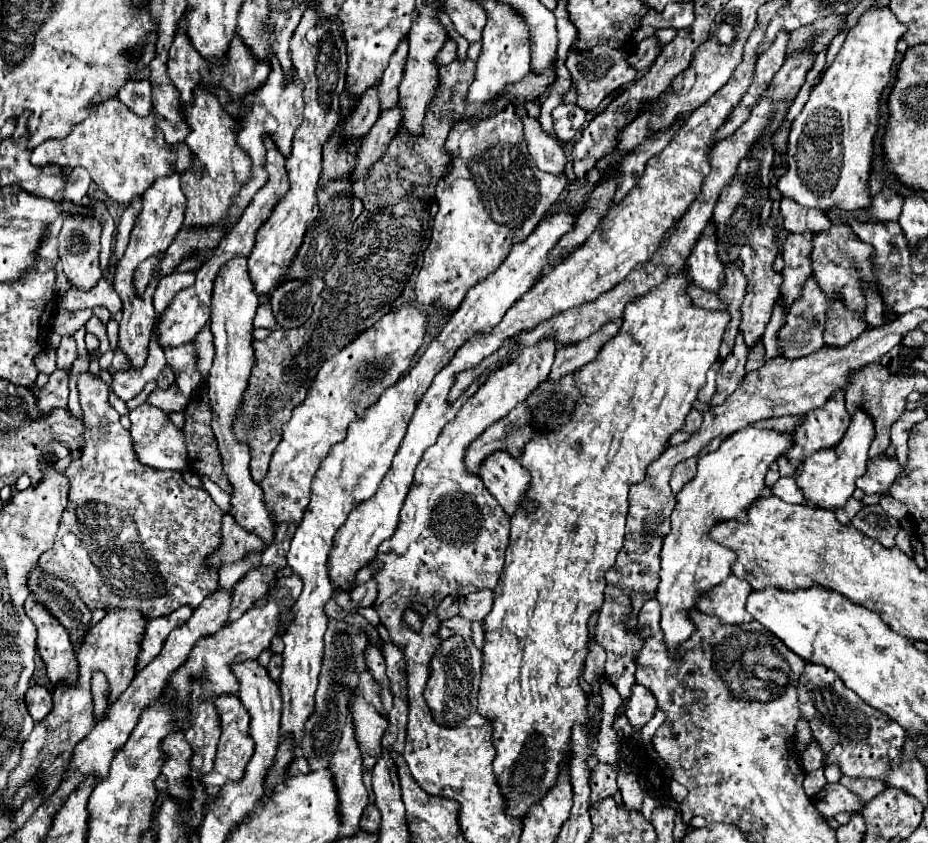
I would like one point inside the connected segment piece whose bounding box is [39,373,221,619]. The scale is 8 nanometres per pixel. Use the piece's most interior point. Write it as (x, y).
(131, 537)

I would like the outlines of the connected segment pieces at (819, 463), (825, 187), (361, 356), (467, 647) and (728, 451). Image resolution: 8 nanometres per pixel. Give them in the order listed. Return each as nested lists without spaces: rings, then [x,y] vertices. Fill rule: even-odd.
[[[855,413],[839,445],[835,445],[833,449],[823,449],[821,453],[813,453],[813,457],[807,457],[805,465],[801,465],[801,471],[795,479],[797,487],[805,497],[805,503],[829,511],[843,507],[851,497],[851,493],[855,491],[855,481],[867,471],[867,461],[869,461],[867,451],[873,437],[875,437],[875,429],[871,417],[867,417],[865,413]]]
[[[869,7],[857,21],[853,29],[849,29],[847,39],[837,53],[835,61],[825,69],[819,83],[813,87],[809,101],[805,103],[803,111],[795,117],[791,135],[789,135],[789,149],[787,149],[787,173],[779,177],[777,189],[783,197],[789,197],[805,207],[815,209],[863,209],[869,205],[869,171],[871,171],[871,155],[873,155],[873,137],[879,125],[879,95],[889,83],[889,71],[895,59],[895,45],[897,39],[903,37],[907,27],[895,17],[895,13],[885,7]]]
[[[413,303],[391,311],[377,321],[377,325],[361,333],[345,349],[325,361],[317,371],[305,401],[293,409],[293,417],[285,425],[283,439],[269,463],[269,473],[261,481],[267,509],[275,515],[277,523],[301,523],[305,505],[309,505],[311,499],[311,481],[321,461],[337,441],[347,437],[349,423],[377,403],[381,393],[395,385],[411,367],[413,357],[425,339],[427,317],[427,311],[417,309]]]
[[[453,635],[441,641],[439,649],[431,657],[429,681],[425,687],[425,701],[435,721],[441,721],[441,725],[469,725],[469,727],[481,727],[485,723],[485,719],[481,719],[479,713],[475,713],[477,685],[481,679],[481,661],[483,653],[473,645],[471,637]]]
[[[753,425],[735,431],[723,439],[721,447],[713,453],[699,457],[697,475],[677,493],[677,507],[671,513],[671,533],[665,537],[661,549],[661,583],[655,599],[661,603],[661,629],[665,645],[671,653],[695,633],[691,611],[697,607],[699,597],[725,581],[731,575],[735,553],[707,537],[713,521],[745,519],[745,509],[765,489],[765,473],[771,463],[777,461],[793,447],[793,435],[769,429],[757,429]]]

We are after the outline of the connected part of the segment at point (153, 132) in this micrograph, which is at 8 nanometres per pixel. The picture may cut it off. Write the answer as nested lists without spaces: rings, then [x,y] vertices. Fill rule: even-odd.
[[[111,97],[109,101],[103,101],[101,105],[97,105],[97,109],[83,121],[77,123],[73,127],[73,131],[65,137],[65,139],[49,139],[43,141],[39,147],[33,149],[33,165],[37,167],[45,167],[47,163],[51,165],[69,165],[69,167],[85,167],[91,175],[91,181],[113,201],[117,203],[131,203],[133,199],[141,197],[141,193],[157,179],[157,177],[169,177],[173,173],[183,175],[191,165],[193,165],[193,155],[181,153],[181,143],[177,145],[169,145],[163,137],[163,131],[159,129],[157,121],[161,117],[157,117],[155,113],[149,113],[147,117],[139,117],[135,115],[127,105],[123,105],[117,97]]]

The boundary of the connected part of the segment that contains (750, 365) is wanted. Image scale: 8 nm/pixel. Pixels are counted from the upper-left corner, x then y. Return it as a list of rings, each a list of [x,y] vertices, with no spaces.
[[[759,339],[757,345],[753,345],[749,349],[749,357],[747,357],[747,365],[745,365],[745,371],[755,371],[755,369],[761,369],[761,365],[765,363],[765,347]]]

